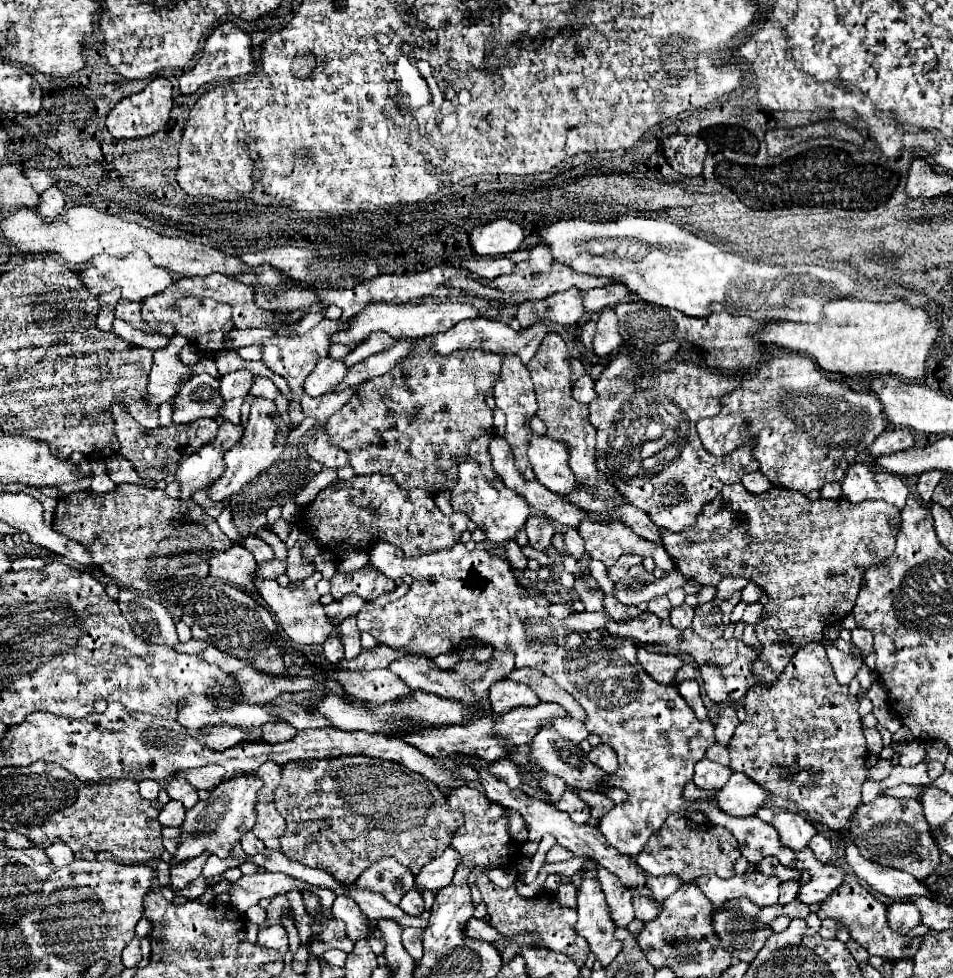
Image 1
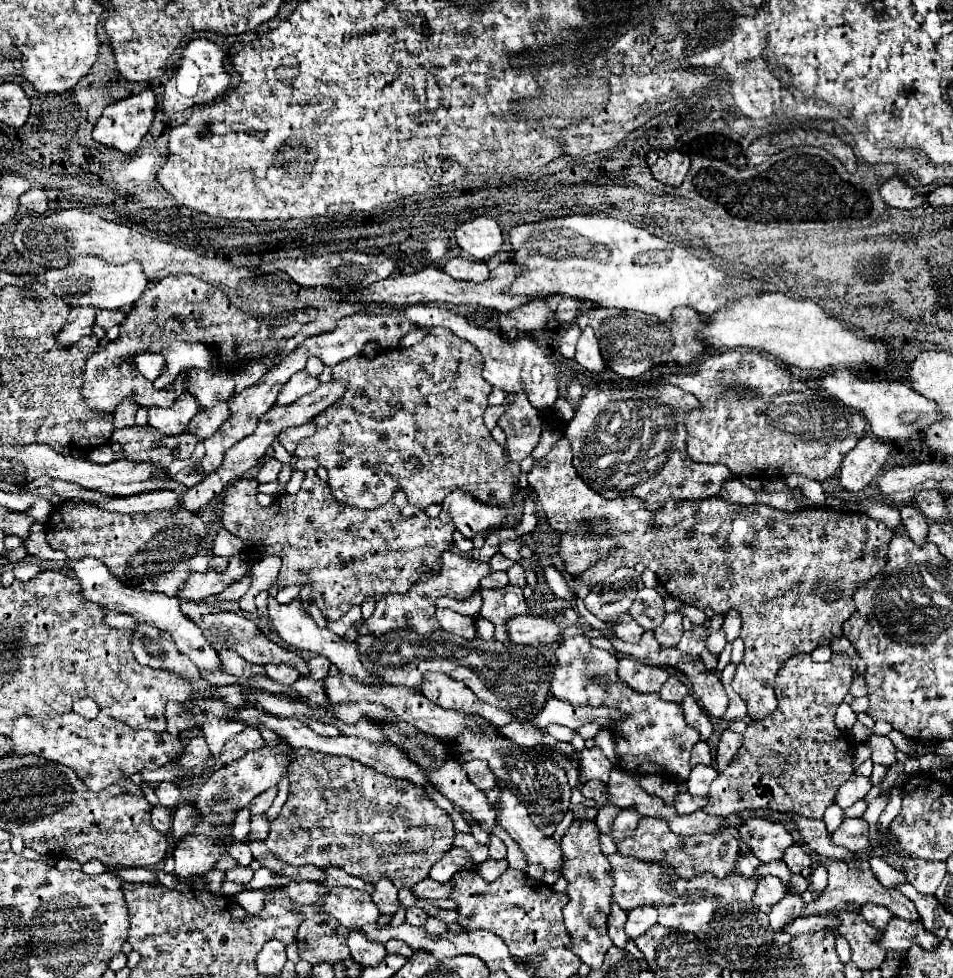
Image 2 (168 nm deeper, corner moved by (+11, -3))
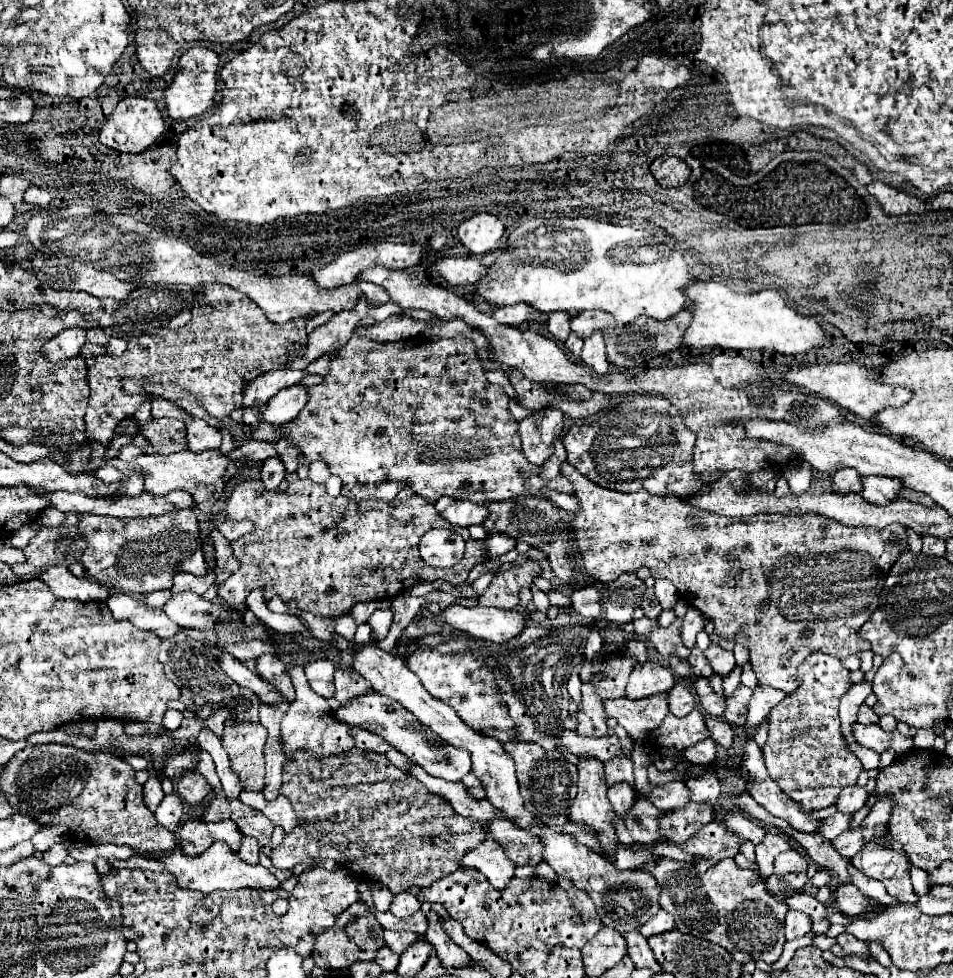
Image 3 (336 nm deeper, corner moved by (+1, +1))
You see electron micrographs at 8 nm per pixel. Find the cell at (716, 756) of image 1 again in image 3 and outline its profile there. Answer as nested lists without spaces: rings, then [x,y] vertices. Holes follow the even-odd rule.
[[[708,737],[702,743],[694,745],[692,749],[686,749],[686,753],[682,753],[686,761],[694,763],[694,765],[710,765],[716,761],[716,743]]]

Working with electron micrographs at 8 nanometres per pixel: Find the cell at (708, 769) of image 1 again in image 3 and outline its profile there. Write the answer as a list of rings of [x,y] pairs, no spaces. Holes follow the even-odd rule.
[[[716,771],[710,773],[702,773],[698,775],[698,779],[688,779],[686,785],[692,791],[692,799],[694,801],[718,801],[720,797],[720,779],[716,775]]]

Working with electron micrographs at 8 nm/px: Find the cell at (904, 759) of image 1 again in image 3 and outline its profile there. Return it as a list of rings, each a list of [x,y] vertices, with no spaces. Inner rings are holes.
[[[854,723],[852,733],[856,737],[856,741],[862,747],[868,747],[876,753],[884,753],[888,749],[894,749],[898,755],[906,753],[912,749],[912,737],[904,737],[898,733],[898,729],[894,731],[884,731],[880,725],[860,725]]]

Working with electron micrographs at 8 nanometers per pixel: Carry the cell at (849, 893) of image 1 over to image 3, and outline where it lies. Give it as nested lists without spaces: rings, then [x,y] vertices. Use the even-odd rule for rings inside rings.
[[[840,935],[840,937],[838,937],[838,945],[840,945],[846,953],[850,953],[850,955],[860,955],[860,957],[866,957],[866,959],[872,957],[872,953],[870,953],[870,949],[868,949],[870,943],[860,941],[860,939],[854,939],[852,935]]]

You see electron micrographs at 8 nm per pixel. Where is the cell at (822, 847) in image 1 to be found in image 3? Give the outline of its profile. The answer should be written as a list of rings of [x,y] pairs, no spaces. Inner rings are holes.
[[[788,849],[778,855],[774,861],[774,873],[766,879],[766,889],[774,895],[784,895],[792,891],[800,891],[808,877],[806,877],[808,861],[796,849]]]

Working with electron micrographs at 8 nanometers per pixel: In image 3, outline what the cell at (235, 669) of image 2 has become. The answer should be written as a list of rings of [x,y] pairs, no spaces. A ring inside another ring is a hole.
[[[260,655],[256,659],[256,671],[262,675],[262,679],[266,679],[276,689],[280,689],[282,695],[286,695],[288,701],[294,701],[292,681],[284,671],[284,663],[276,655]]]

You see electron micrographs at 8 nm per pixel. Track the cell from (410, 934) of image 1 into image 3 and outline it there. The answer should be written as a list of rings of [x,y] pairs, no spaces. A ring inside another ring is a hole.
[[[384,931],[384,941],[386,945],[394,951],[394,953],[402,953],[408,945],[412,945],[416,939],[416,935],[410,931]]]

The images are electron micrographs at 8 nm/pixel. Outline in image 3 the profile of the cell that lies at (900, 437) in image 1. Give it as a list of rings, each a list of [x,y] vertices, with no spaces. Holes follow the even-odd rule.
[[[836,471],[832,475],[832,491],[836,493],[860,493],[862,491],[862,477],[856,471]]]

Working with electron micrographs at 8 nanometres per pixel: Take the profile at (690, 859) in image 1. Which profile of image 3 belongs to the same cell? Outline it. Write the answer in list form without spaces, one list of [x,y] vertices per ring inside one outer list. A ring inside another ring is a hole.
[[[636,801],[632,813],[628,813],[624,819],[616,821],[616,835],[620,843],[670,843],[668,839],[662,839],[662,833],[658,831],[658,819],[662,819],[662,811],[654,807],[650,801]]]

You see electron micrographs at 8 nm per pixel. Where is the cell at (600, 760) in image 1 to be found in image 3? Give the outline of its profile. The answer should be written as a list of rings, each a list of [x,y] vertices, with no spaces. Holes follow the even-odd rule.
[[[610,759],[610,763],[604,763],[606,769],[606,783],[630,783],[634,787],[634,775],[632,775],[632,761],[630,759]]]

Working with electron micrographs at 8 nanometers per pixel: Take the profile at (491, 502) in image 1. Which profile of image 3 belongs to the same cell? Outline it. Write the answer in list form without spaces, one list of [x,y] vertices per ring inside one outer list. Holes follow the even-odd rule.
[[[452,501],[450,507],[446,507],[440,515],[452,525],[472,527],[472,525],[482,525],[488,511],[486,511],[486,505],[478,505],[470,501]]]

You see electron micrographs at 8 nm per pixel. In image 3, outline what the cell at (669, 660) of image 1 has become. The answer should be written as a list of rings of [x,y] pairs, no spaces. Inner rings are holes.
[[[652,661],[638,663],[630,673],[626,697],[630,699],[644,699],[660,693],[668,693],[674,687],[676,679],[668,667],[662,667]]]

